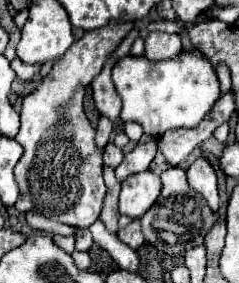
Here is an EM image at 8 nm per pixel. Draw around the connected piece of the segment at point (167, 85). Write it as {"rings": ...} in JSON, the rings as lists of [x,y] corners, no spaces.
{"rings":[[[198,50],[180,52],[178,56],[174,56],[170,60],[160,60],[160,62],[152,62],[146,56],[126,56],[114,66],[112,80],[114,80],[114,86],[116,86],[122,102],[124,102],[120,118],[124,122],[128,122],[128,120],[138,122],[144,128],[144,134],[154,136],[154,138],[162,136],[170,128],[198,126],[202,122],[202,118],[206,116],[206,112],[220,98],[220,80],[216,76],[216,70],[210,64],[210,60],[202,58],[202,52],[198,52]]]}

